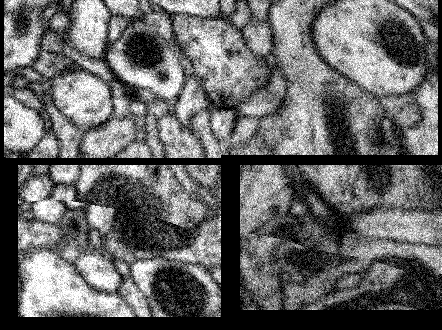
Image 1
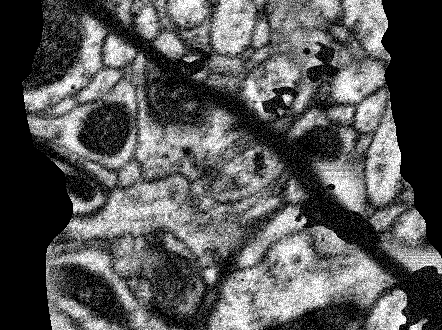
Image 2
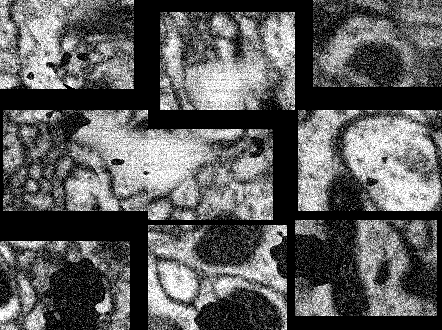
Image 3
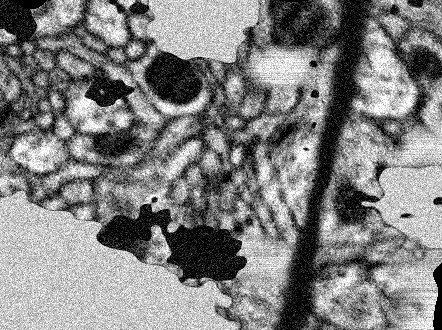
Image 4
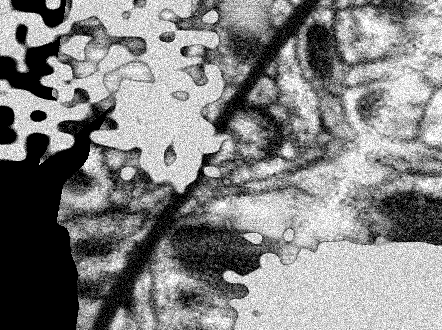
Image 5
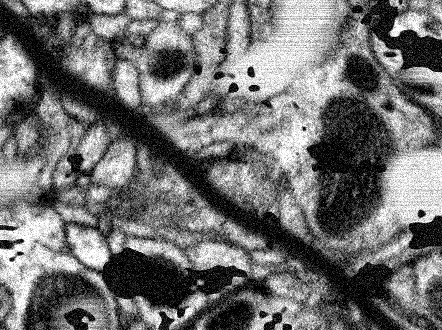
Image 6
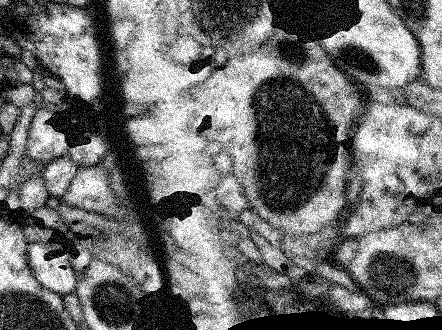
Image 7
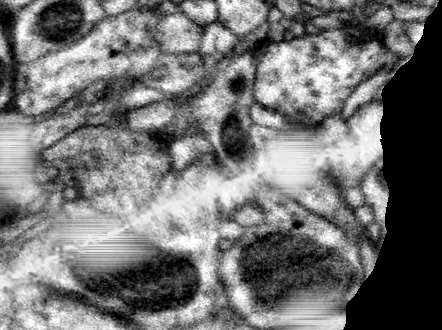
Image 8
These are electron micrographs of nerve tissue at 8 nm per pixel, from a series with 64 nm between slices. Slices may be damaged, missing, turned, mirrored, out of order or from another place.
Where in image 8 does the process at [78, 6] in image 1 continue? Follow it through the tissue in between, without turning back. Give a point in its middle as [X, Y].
[375, 123]

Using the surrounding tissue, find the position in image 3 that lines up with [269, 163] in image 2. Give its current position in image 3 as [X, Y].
[200, 51]

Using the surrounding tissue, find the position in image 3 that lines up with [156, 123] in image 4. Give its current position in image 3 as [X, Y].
[129, 185]

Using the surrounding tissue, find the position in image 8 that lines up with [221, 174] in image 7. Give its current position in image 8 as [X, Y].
[106, 214]

